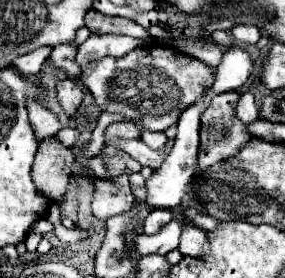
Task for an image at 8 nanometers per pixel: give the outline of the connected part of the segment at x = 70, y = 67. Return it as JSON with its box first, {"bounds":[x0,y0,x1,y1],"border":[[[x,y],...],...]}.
{"bounds":[48,41,82,79],"border":[[[72,41],[55,46],[48,58],[50,63],[58,68],[62,68],[68,76],[79,79],[82,73],[81,67],[74,62],[78,46]]]}

